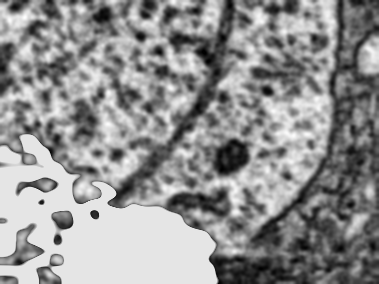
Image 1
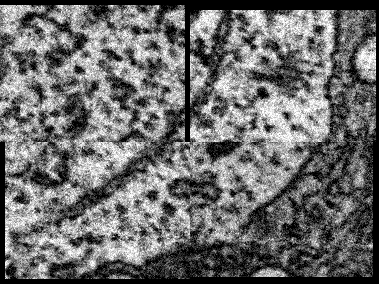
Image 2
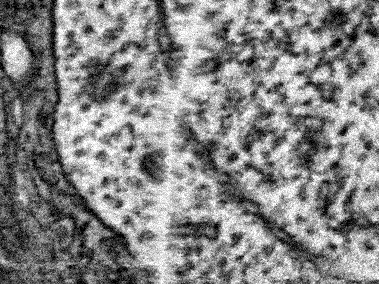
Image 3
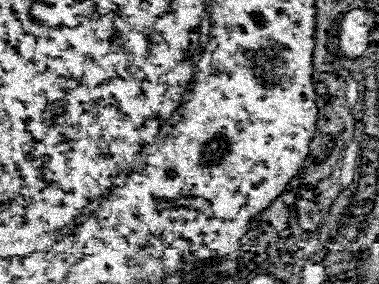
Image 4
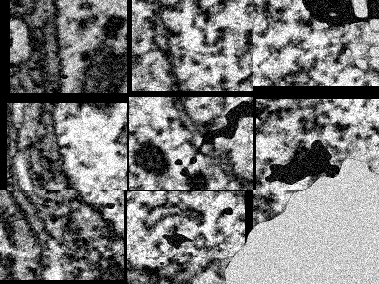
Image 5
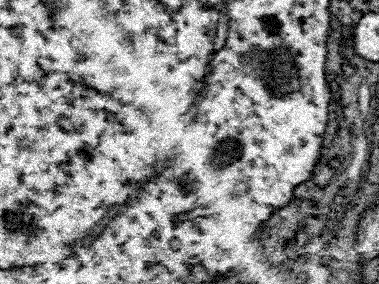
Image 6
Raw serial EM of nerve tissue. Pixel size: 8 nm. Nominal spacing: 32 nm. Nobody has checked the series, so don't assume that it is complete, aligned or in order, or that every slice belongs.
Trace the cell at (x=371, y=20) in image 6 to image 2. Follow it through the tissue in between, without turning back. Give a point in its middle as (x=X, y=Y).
(x=369, y=62)

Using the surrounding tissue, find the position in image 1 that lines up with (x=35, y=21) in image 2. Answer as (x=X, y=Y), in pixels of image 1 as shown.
(x=39, y=30)

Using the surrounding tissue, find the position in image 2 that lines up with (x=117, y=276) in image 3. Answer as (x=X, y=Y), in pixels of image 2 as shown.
(x=258, y=251)

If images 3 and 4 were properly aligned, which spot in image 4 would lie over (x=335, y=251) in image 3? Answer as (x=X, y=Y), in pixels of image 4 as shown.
(x=36, y=225)

